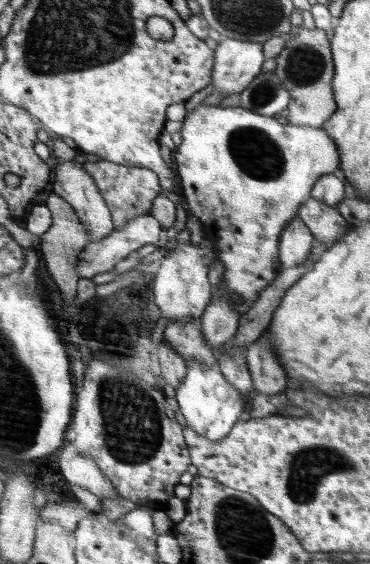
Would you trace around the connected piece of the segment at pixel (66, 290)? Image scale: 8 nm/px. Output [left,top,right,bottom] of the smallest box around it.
[41,193,92,309]

